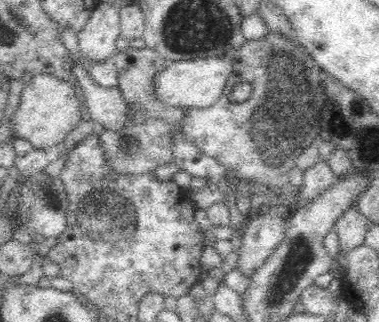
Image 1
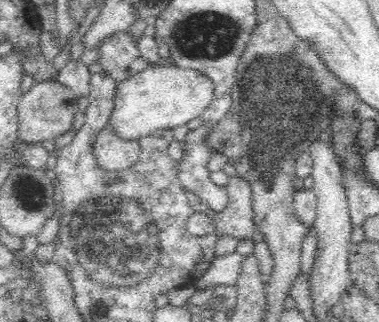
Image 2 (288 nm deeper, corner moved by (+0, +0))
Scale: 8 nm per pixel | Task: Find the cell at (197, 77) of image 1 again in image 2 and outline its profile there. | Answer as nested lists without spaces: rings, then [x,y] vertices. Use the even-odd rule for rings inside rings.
[[[150,66],[118,86],[110,120],[124,138],[140,140],[158,128],[186,126],[194,118],[202,118],[214,100],[214,82],[204,72],[180,66]]]

